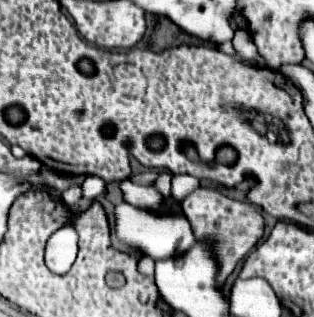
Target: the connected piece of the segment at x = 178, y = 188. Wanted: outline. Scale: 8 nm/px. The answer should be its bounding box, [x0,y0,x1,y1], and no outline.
[171,174,200,204]

